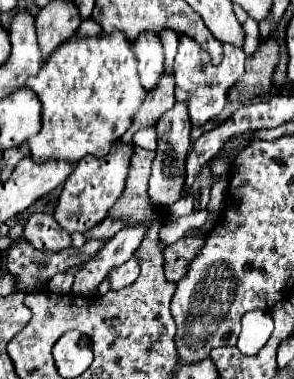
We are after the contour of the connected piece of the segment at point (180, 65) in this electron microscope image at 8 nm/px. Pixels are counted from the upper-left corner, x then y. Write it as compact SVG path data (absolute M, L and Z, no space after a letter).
M189 35L179 37L179 53L173 63L175 97L177 101L189 103L189 117L193 125L205 125L207 121L221 115L229 87L233 87L243 75L243 63L245 63L243 47L233 47L233 43L223 43L223 61L217 67L213 67L209 53L201 49L201 45L195 39L189 39Z

